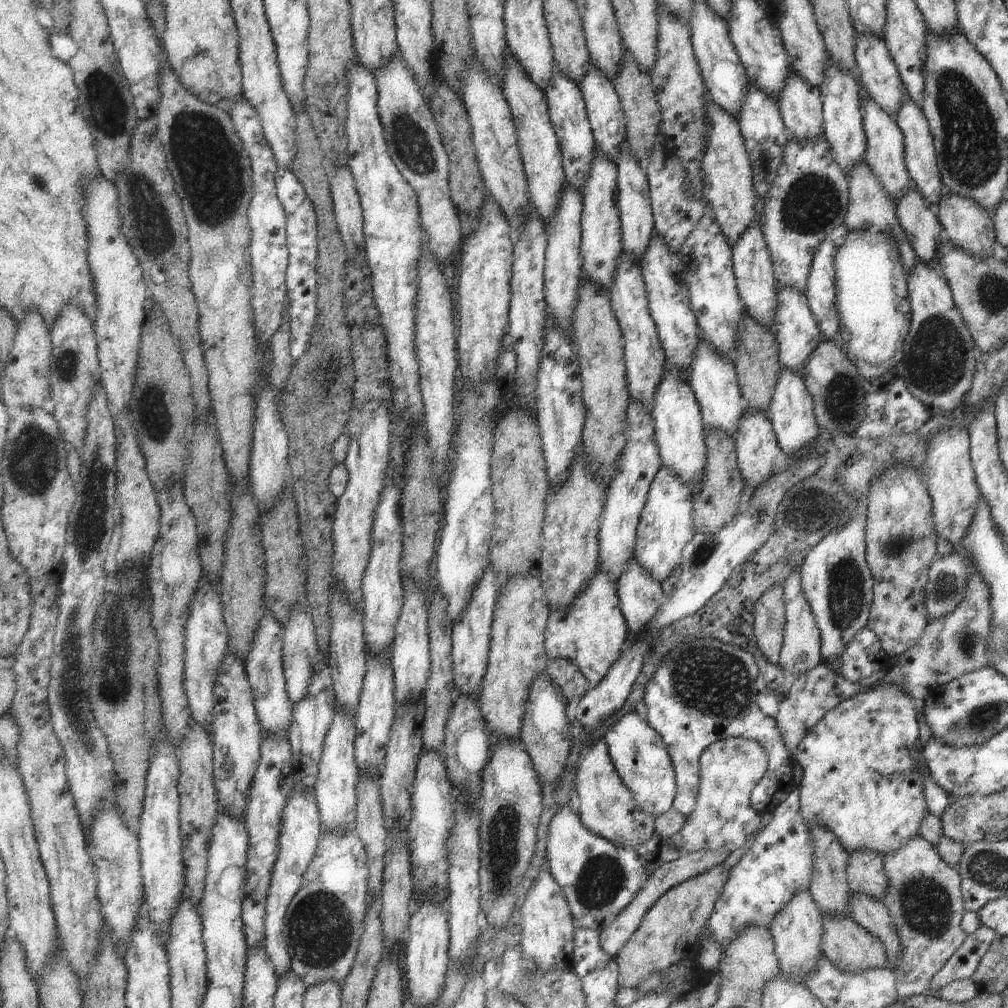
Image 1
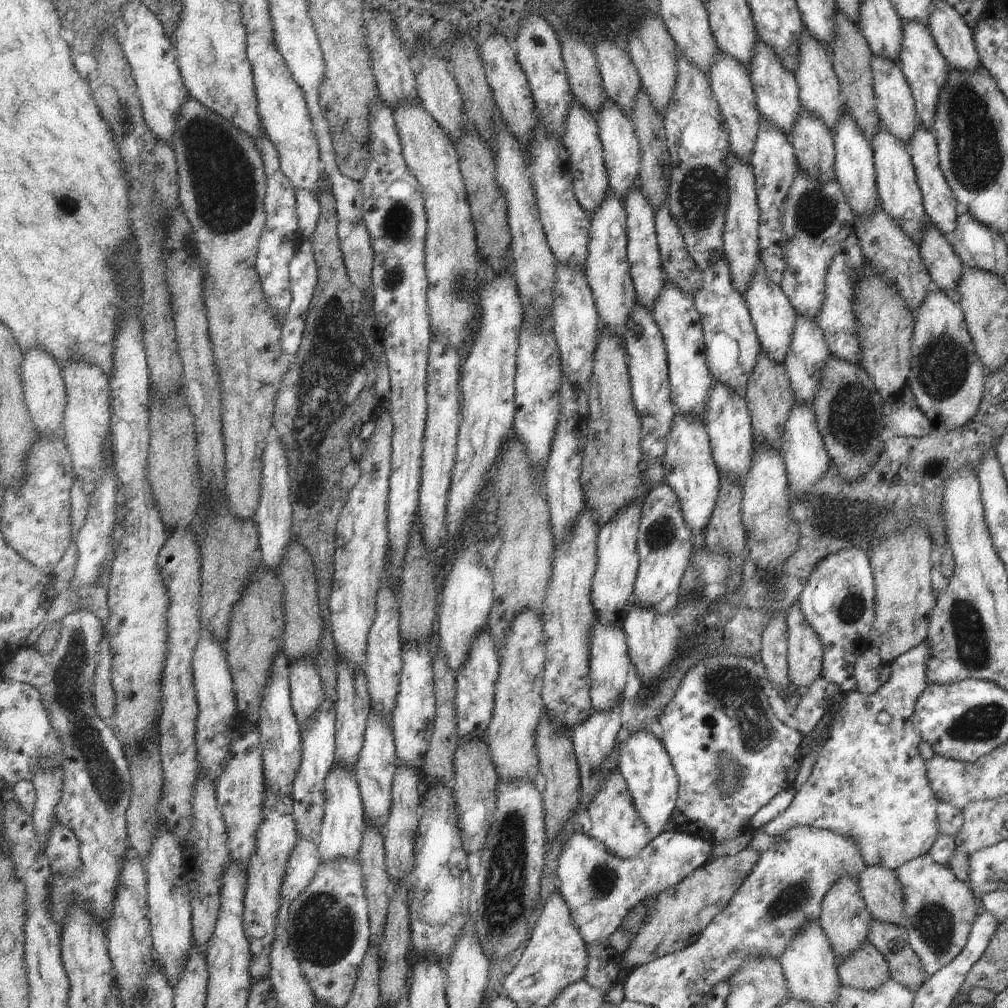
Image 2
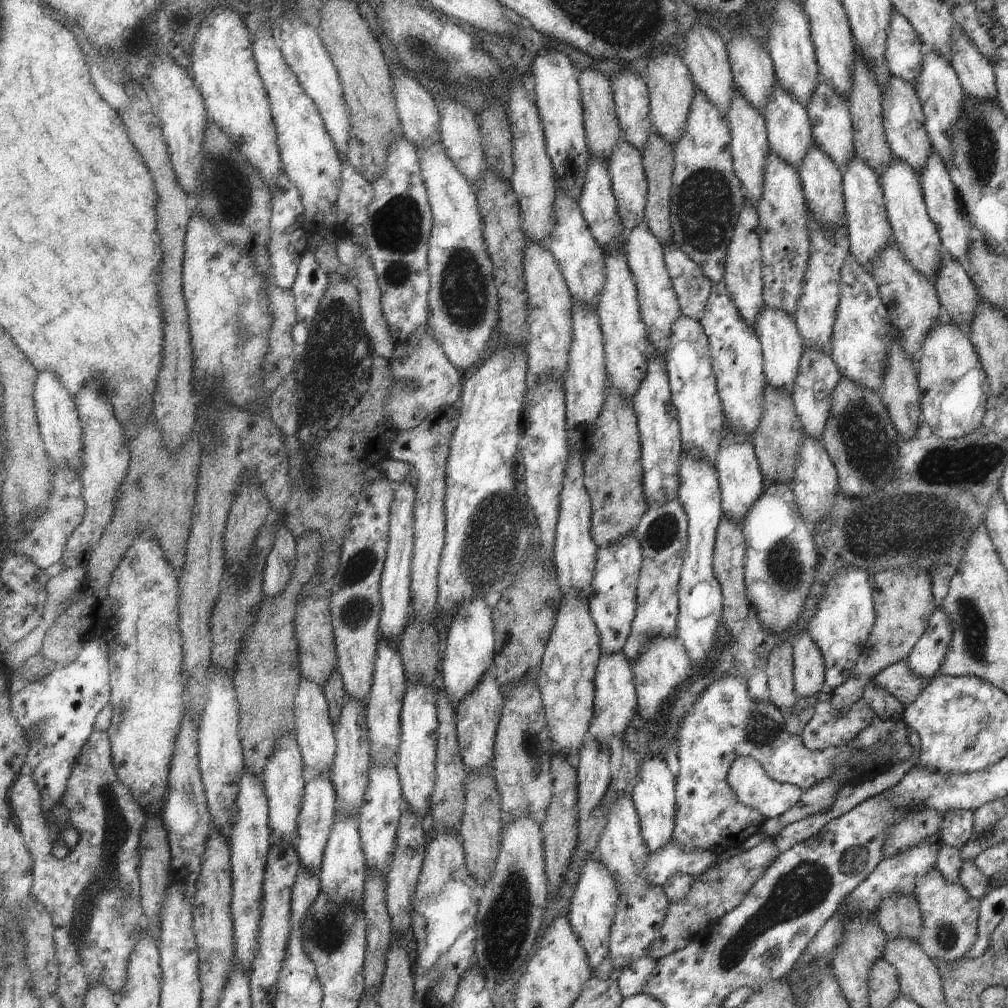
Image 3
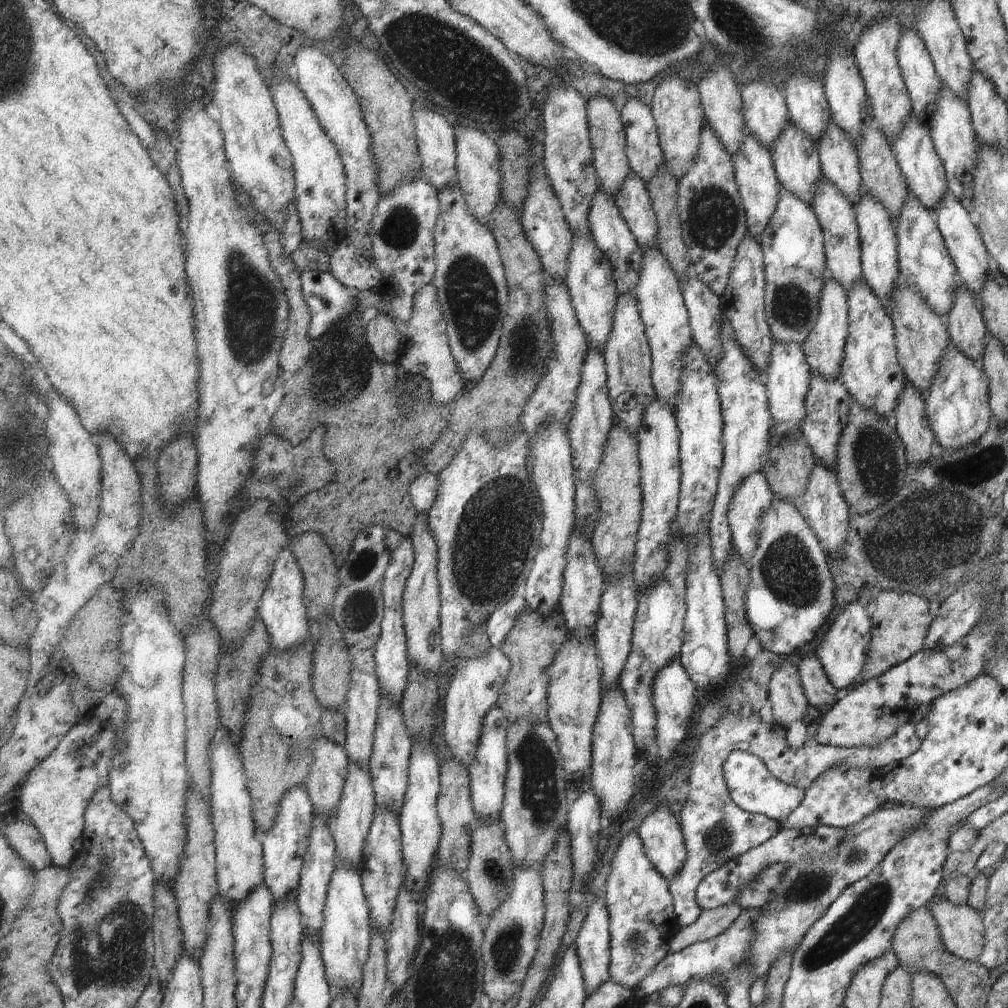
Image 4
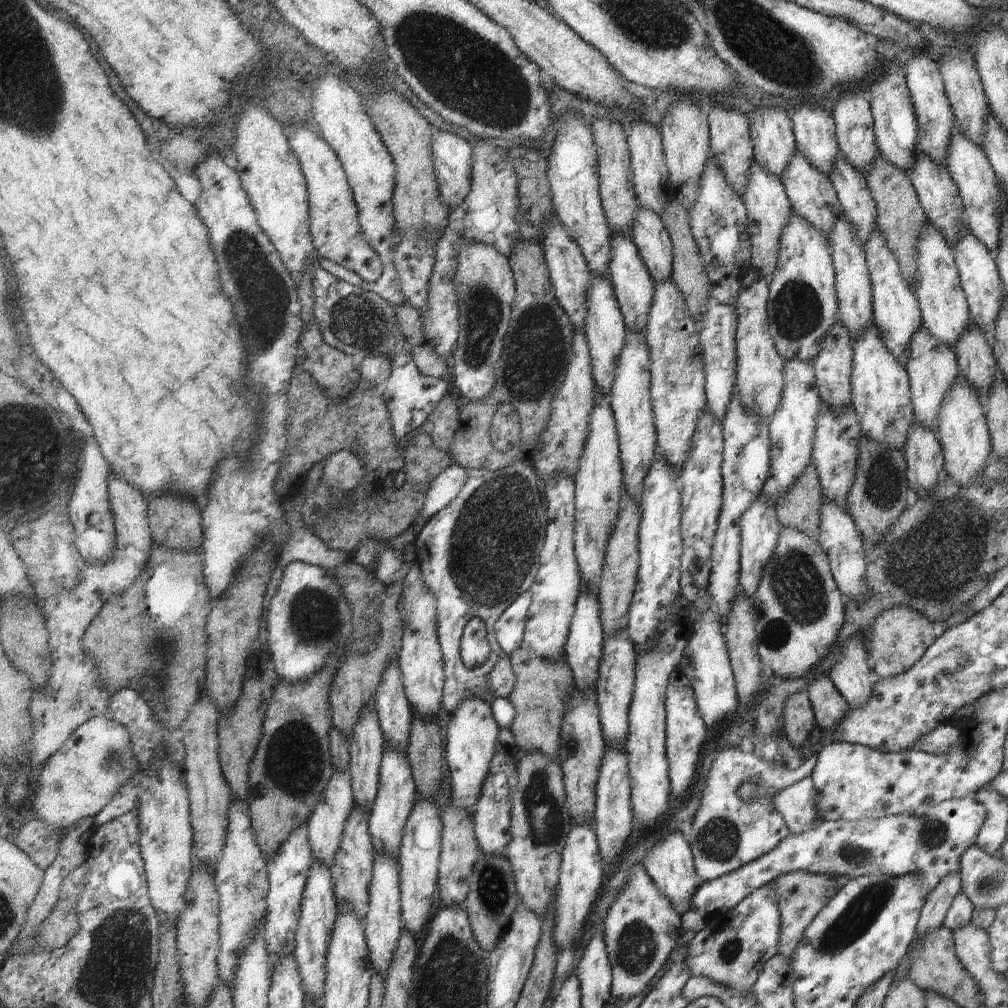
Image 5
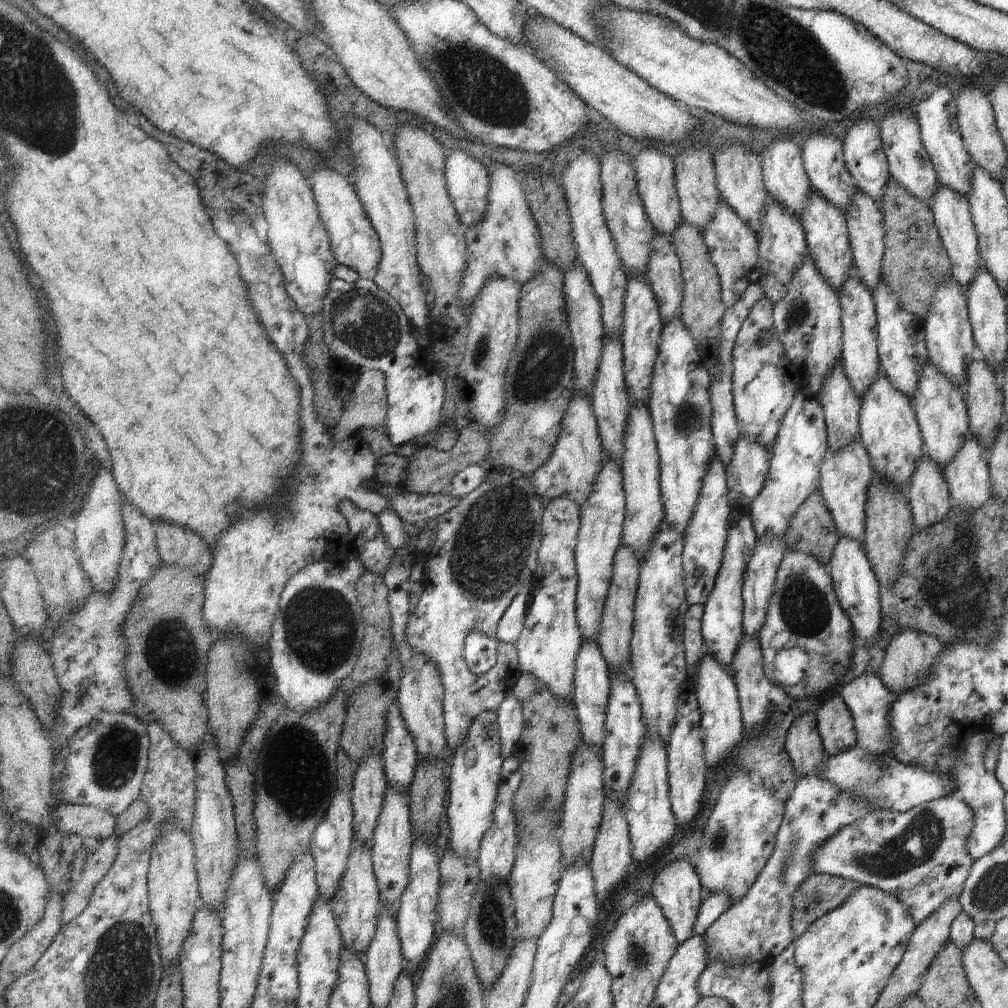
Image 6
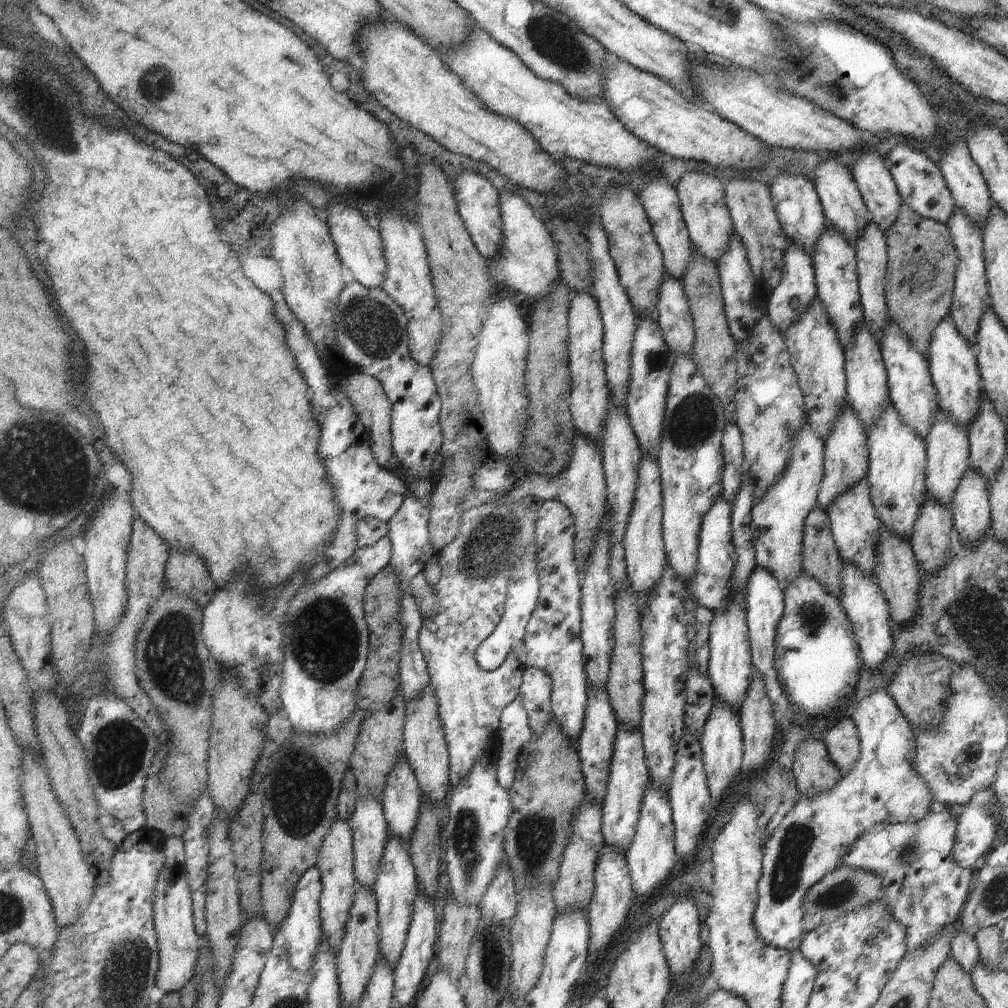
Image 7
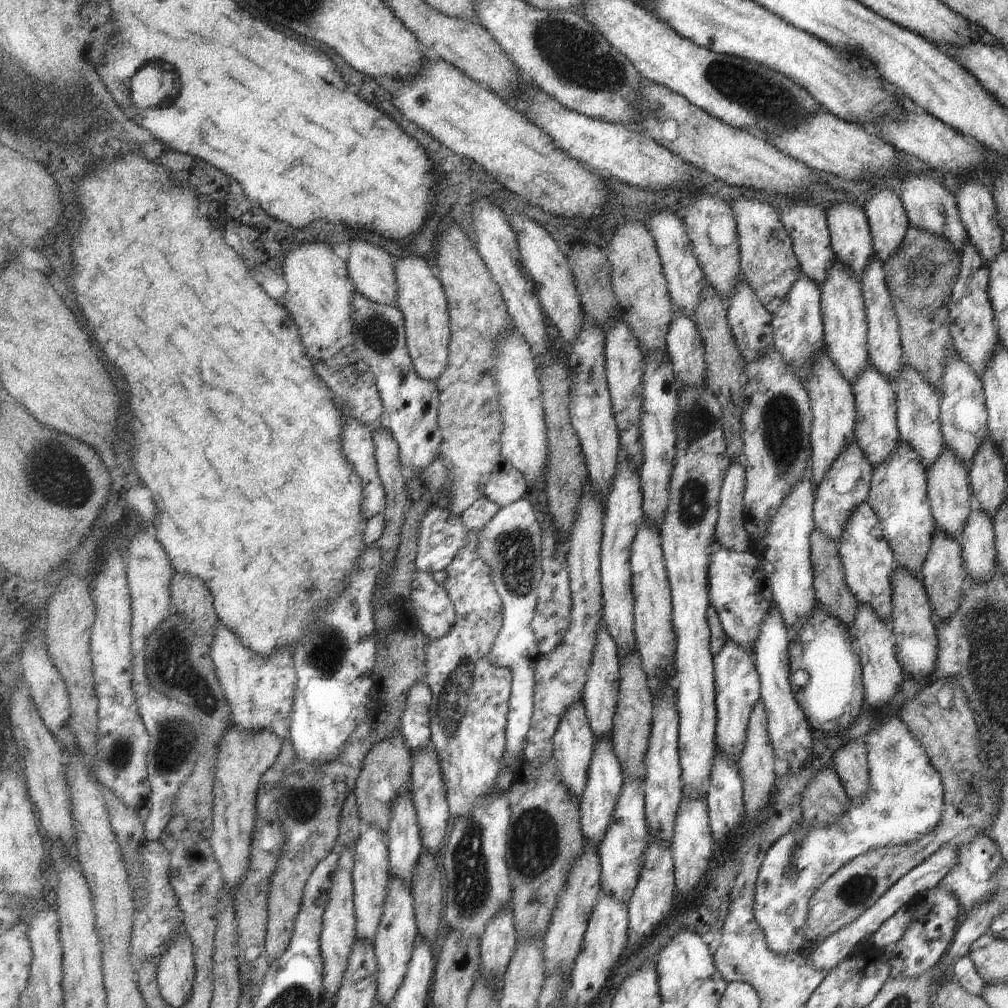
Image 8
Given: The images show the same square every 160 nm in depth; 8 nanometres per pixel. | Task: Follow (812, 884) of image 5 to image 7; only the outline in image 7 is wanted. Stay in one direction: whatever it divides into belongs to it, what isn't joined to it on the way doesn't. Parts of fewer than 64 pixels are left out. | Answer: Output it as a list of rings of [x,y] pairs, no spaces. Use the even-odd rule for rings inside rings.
[[[841,865],[828,872],[805,893],[802,900],[801,928],[805,933],[812,931],[821,923],[833,922],[850,912],[857,912],[873,901],[883,901],[883,898],[884,890],[879,876],[862,868]]]

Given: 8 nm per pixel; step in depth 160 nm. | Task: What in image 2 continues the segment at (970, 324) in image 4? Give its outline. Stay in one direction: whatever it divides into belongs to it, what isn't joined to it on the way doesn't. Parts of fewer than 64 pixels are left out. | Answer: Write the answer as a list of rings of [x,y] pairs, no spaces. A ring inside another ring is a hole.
[[[924,223],[922,239],[918,246],[920,259],[937,290],[954,298],[960,282],[962,263],[952,251],[951,245],[935,227]]]

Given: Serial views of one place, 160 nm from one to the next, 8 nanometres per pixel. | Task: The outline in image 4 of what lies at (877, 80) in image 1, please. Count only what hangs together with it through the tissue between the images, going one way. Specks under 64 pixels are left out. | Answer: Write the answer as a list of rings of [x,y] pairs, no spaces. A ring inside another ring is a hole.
[[[910,116],[904,122],[901,132],[891,141],[891,152],[897,166],[902,172],[906,188],[926,209],[933,210],[948,190],[944,168],[940,158],[935,154],[928,130],[919,121]]]

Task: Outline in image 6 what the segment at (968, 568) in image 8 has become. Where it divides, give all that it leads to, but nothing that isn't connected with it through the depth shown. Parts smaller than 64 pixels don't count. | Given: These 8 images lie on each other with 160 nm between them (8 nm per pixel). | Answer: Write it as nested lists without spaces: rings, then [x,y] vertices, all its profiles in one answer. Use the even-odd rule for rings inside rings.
[[[969,435],[953,460],[942,468],[953,506],[973,512],[990,497],[987,453],[988,450]]]

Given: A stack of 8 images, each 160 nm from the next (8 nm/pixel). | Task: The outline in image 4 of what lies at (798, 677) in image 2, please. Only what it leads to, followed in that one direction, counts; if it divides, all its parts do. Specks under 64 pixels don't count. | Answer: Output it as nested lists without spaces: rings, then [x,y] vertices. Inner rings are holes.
[[[816,655],[801,659],[796,669],[805,698],[815,709],[822,712],[823,708],[832,707],[835,701],[846,695],[827,680]]]

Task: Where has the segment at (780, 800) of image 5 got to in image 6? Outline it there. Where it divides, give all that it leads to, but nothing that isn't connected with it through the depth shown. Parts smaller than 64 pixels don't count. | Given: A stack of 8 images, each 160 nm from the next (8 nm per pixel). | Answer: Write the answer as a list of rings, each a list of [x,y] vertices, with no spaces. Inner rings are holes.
[[[800,777],[783,805],[784,813],[775,835],[774,847],[765,866],[740,902],[725,910],[701,937],[705,940],[709,959],[721,959],[732,965],[770,961],[793,942],[795,936],[790,919],[792,896],[812,873],[812,852],[840,828],[863,818],[867,813],[878,811],[873,803],[856,799],[841,792],[829,781],[817,777]]]

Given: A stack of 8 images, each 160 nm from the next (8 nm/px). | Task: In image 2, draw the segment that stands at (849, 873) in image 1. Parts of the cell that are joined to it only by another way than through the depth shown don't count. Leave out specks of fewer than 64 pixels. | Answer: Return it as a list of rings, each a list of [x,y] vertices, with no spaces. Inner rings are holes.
[[[867,865],[856,885],[873,920],[901,926],[904,922],[902,886],[891,869]]]

